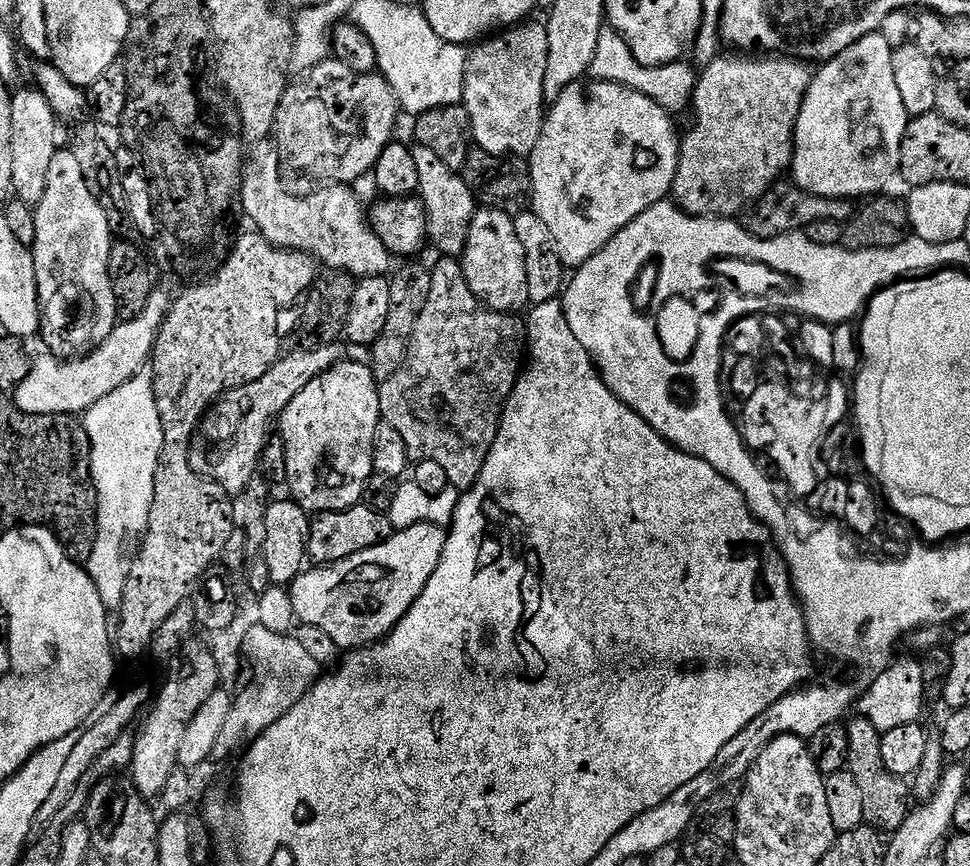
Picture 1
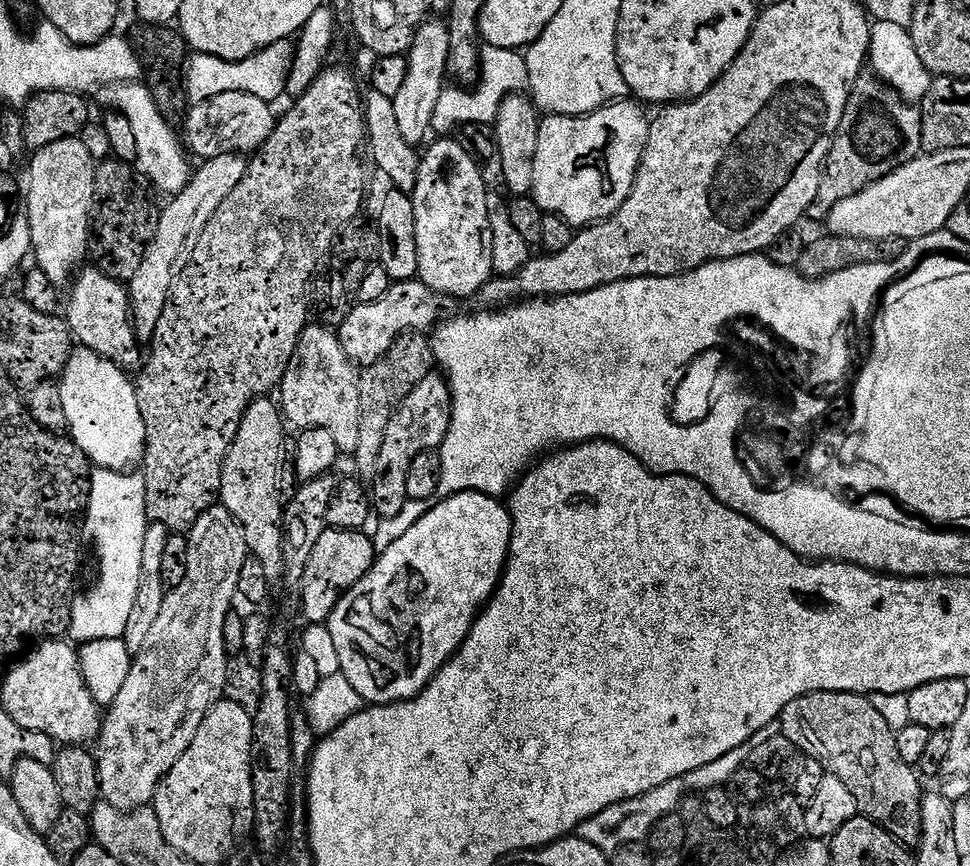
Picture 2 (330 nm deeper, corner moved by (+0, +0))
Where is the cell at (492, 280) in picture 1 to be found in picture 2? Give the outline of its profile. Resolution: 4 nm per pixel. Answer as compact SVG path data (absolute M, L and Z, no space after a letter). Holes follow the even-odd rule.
M433 139L423 149L418 182L410 195L414 202L414 234L418 242L417 277L430 291L441 298L457 296L458 299L464 300L467 296L475 297L494 276L492 271L494 233L490 230L488 217L490 189L484 184L480 167L474 162L474 158L470 158L470 154L466 154L466 150L462 150L456 139Z

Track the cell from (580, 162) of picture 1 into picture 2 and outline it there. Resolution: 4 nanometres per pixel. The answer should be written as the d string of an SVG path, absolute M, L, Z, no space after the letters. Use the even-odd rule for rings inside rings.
M625 98L607 104L589 116L545 115L538 130L538 154L534 154L534 186L530 193L536 205L549 216L562 217L574 230L610 219L622 206L622 202L626 202L634 186L650 123L649 117L644 117L643 110L639 103Z

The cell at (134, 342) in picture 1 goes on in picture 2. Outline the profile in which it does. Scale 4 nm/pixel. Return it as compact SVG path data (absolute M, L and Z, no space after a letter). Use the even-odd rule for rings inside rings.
M227 152L218 158L203 161L199 166L201 168L197 167L188 179L188 185L175 193L169 199L172 201L168 205L163 205L154 242L150 242L138 274L134 274L134 278L127 285L137 341L151 341L158 326L158 318L162 318L162 310L166 310L166 302L170 298L174 282L194 258L194 246L198 246L198 238L202 238L206 222L210 222L218 206L222 206L222 202L230 198L230 190L234 190L234 186L242 182L248 169L248 160L243 155Z

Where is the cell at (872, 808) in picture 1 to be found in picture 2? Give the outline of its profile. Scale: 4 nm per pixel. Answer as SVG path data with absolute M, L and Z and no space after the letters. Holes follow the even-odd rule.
M811 692L802 698L798 698L794 705L794 712L800 715L800 732L804 735L802 744L810 753L810 756L817 760L824 768L827 775L839 778L850 789L850 794L854 794L854 802L856 803L856 811L859 815L864 816L879 827L884 828L890 835L899 840L905 846L916 846L920 843L920 802L922 799L922 791L920 792L921 777L918 775L917 769L911 764L902 762L902 758L898 754L898 746L896 745L896 733L892 731L890 726L886 726L886 722L882 719L882 714L878 714L878 710L874 710L871 699L867 695L858 692Z

